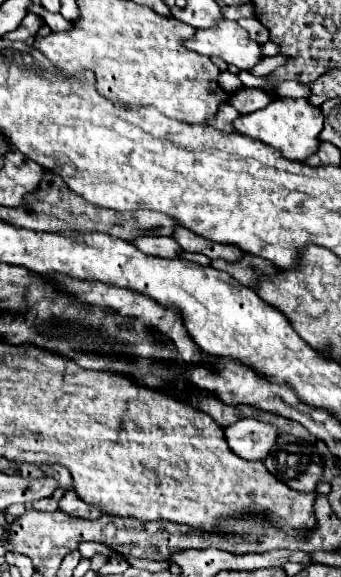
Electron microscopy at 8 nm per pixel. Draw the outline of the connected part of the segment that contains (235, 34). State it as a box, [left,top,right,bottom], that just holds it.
[184,19,262,71]

